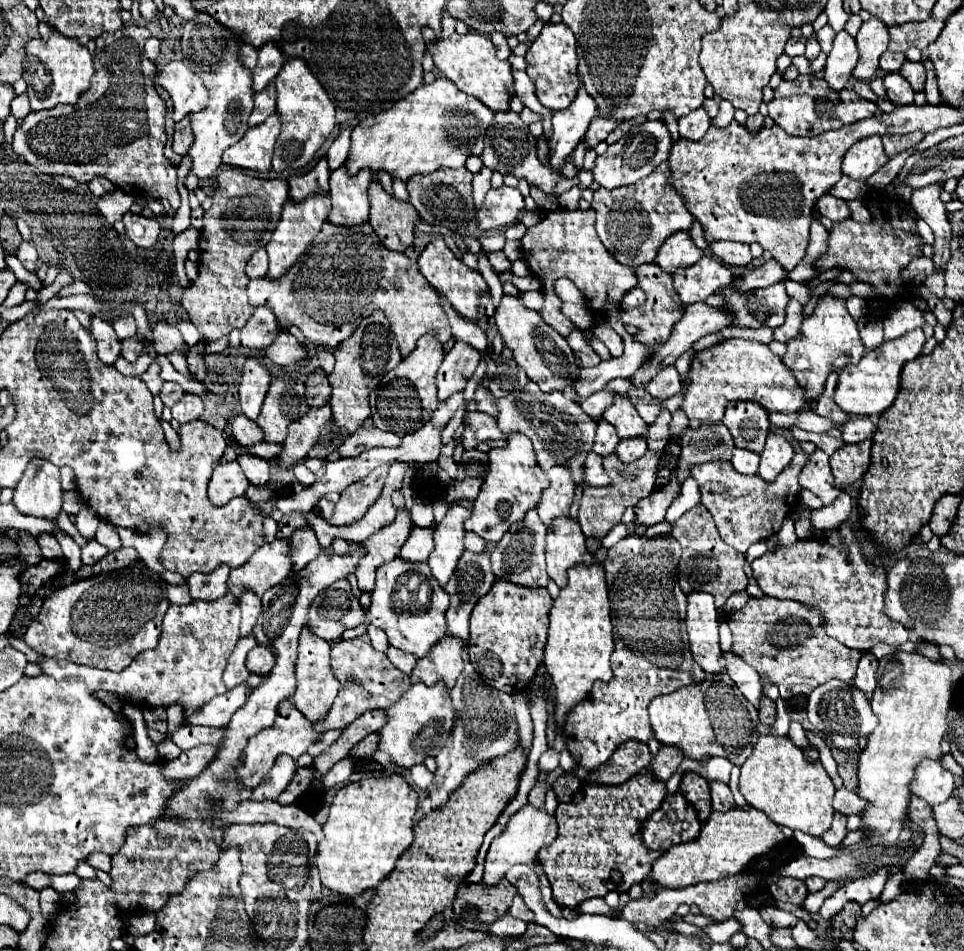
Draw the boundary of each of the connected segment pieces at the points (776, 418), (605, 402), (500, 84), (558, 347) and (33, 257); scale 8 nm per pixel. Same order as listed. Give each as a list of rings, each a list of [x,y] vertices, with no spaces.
[[[781,412],[769,413],[770,423],[776,427],[789,428],[798,422],[798,413],[782,414]]]
[[[604,388],[604,390],[588,396],[580,406],[582,406],[582,410],[584,410],[586,414],[590,414],[592,418],[602,418],[604,410],[614,402],[614,396],[616,396],[616,392]]]
[[[454,32],[448,40],[436,40],[432,46],[432,58],[436,68],[452,80],[462,92],[476,96],[482,104],[486,104],[494,112],[508,112],[510,110],[510,100],[516,94],[514,92],[514,78],[512,78],[512,66],[510,62],[502,62],[496,58],[494,44],[478,34],[478,32],[468,32],[468,34],[458,34]]]
[[[504,296],[494,318],[504,344],[514,354],[514,360],[518,362],[520,368],[524,368],[528,378],[536,382],[542,392],[564,390],[564,388],[570,388],[572,382],[576,382],[576,378],[580,376],[580,366],[568,342],[564,342],[564,338],[554,328],[544,324],[538,312],[524,308],[518,296]]]
[[[22,242],[16,256],[18,256],[18,260],[22,262],[22,266],[24,266],[28,272],[34,272],[34,270],[36,270],[38,254],[36,254],[36,248],[34,248],[34,242]]]

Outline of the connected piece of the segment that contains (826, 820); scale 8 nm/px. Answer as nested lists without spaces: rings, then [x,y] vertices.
[[[760,736],[752,756],[740,768],[740,794],[746,802],[766,812],[770,820],[790,830],[802,830],[820,838],[832,824],[834,784],[822,764],[808,764],[800,748],[788,736]]]

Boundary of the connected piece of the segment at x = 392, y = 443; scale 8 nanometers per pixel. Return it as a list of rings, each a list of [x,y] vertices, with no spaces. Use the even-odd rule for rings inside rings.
[[[360,428],[356,430],[346,442],[342,442],[336,450],[342,456],[356,456],[362,450],[368,448],[376,448],[376,446],[384,446],[384,448],[398,448],[400,446],[400,438],[391,432],[382,432],[378,428]]]

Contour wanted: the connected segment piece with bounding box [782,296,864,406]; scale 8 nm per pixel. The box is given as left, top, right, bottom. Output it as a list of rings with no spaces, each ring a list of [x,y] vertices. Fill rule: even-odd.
[[[822,296],[818,298],[814,314],[802,320],[802,328],[796,340],[788,342],[788,350],[782,356],[782,362],[792,370],[796,382],[804,388],[806,404],[812,406],[820,398],[828,374],[838,372],[848,364],[856,364],[862,356],[864,344],[860,340],[856,320],[846,310],[846,302],[840,298]]]

